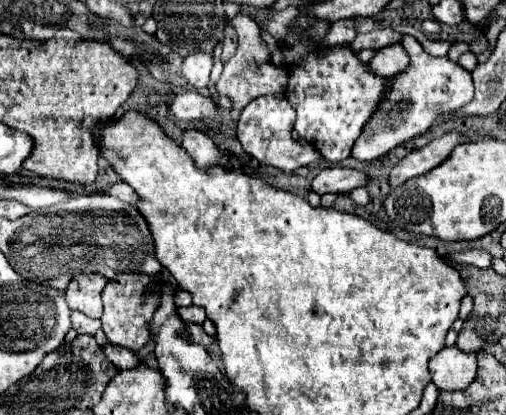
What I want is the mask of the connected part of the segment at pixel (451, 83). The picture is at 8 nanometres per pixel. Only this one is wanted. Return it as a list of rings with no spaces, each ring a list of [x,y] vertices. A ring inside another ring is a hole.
[[[404,36],[402,46],[410,54],[410,66],[402,74],[394,76],[392,88],[384,102],[374,112],[360,138],[354,142],[352,158],[356,160],[376,160],[386,156],[398,144],[424,134],[442,114],[448,114],[474,98],[472,74],[460,64],[450,62],[446,56],[434,58],[426,54],[414,36]]]

